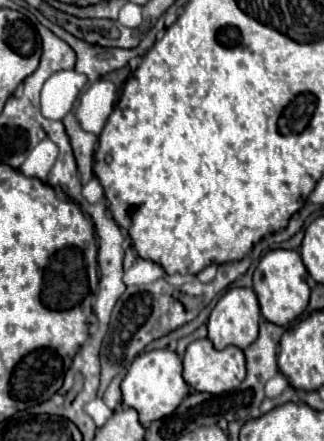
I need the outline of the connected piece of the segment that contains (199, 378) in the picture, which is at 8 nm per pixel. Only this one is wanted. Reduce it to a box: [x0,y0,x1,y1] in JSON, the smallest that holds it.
[184,339,246,395]

